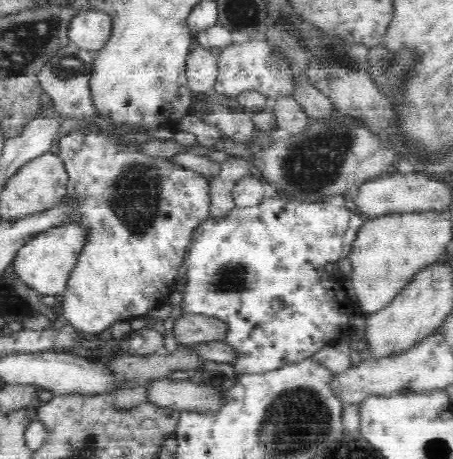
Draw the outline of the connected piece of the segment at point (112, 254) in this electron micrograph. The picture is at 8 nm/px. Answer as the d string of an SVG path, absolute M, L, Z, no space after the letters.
M86 126L85 128L71 131L59 139L57 155L61 157L62 162L65 164L66 172L68 173L66 192L68 195L80 194L80 196L84 197L84 202L73 211L72 220L66 220L66 223L70 223L71 221L83 222L88 226L89 231L89 242L84 246L76 267L70 274L66 291L61 294L62 310L64 311L62 319L67 319L71 326L76 327L81 332L96 335L108 329L114 323L124 320L124 318L140 316L140 314L148 312L150 308L159 308L166 305L168 296L175 291L178 270L182 268L182 252L186 252L186 244L191 244L191 236L194 234L194 229L209 216L210 197L208 179L193 170L172 164L166 158L150 157L140 152L138 149L139 145L118 143L116 139L102 135L96 126Z

